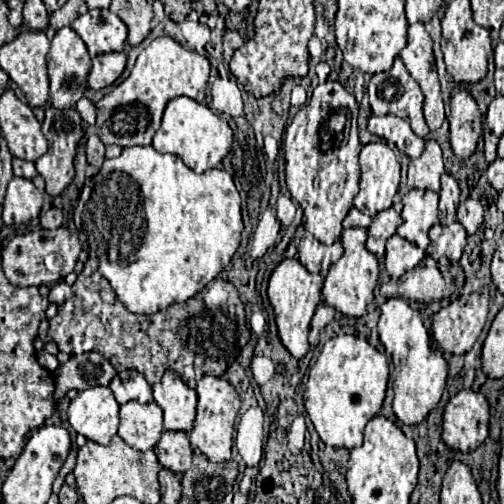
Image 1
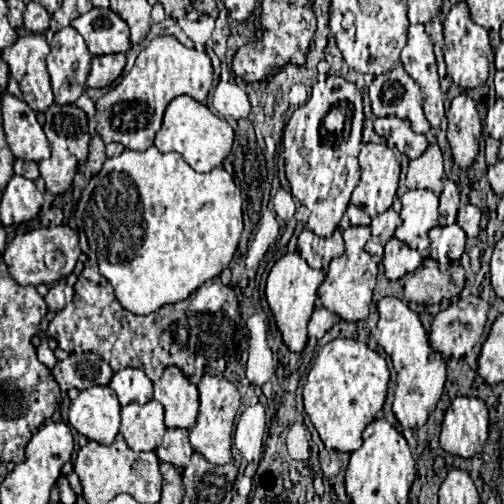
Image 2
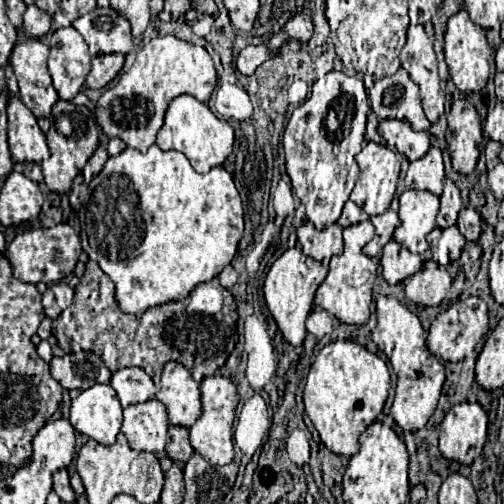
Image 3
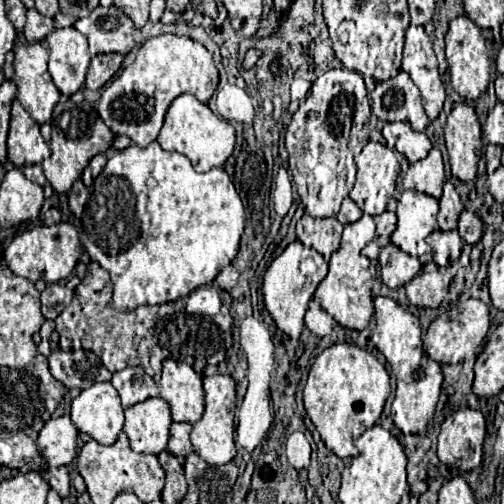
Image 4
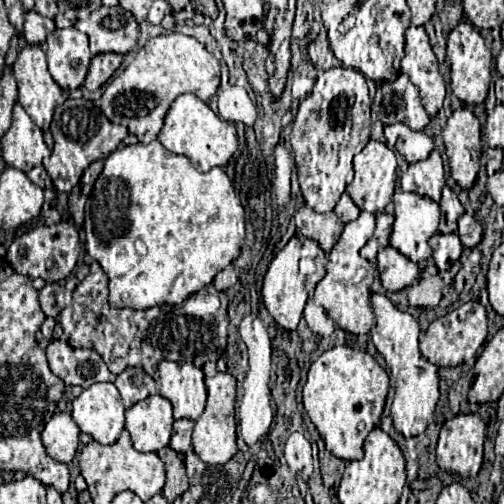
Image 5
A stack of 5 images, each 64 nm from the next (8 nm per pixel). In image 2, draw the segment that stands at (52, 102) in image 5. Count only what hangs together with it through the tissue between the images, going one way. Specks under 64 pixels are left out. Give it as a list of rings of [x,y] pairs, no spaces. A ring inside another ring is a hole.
[[[44,34],[20,36],[10,48],[2,52],[12,78],[20,84],[26,104],[34,112],[46,112],[54,102],[50,78],[46,70],[46,54],[50,46]]]

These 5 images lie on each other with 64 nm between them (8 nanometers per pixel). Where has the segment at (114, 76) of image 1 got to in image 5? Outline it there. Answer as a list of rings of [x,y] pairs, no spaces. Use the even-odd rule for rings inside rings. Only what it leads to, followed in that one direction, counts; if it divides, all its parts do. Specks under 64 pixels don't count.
[[[96,54],[90,62],[84,86],[88,90],[102,88],[106,84],[106,80],[118,70],[120,62],[122,62],[122,54]]]

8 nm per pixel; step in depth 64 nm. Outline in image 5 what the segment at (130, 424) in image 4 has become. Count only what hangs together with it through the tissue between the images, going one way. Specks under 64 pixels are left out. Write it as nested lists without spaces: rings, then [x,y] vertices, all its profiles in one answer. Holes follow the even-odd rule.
[[[160,394],[148,396],[126,410],[126,430],[138,452],[158,452],[168,446],[172,422],[172,404]]]

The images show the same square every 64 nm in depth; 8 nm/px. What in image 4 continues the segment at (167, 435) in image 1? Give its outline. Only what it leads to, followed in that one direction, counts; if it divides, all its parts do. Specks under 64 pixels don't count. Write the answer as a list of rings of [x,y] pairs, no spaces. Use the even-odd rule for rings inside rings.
[[[180,422],[180,424],[172,424],[170,428],[170,440],[168,440],[168,452],[172,452],[172,456],[184,460],[190,452],[192,452],[192,444],[190,444],[190,424]]]

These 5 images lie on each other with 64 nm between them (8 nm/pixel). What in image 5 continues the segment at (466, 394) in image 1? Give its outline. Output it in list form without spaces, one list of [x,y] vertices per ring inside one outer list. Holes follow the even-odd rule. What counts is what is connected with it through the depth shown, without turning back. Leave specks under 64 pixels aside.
[[[458,414],[444,422],[438,438],[438,466],[464,478],[476,476],[482,466],[486,426],[478,414]]]

